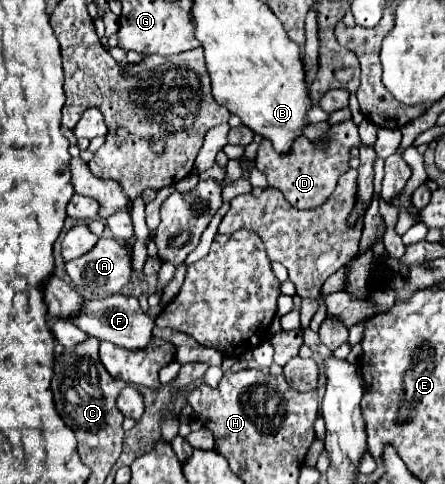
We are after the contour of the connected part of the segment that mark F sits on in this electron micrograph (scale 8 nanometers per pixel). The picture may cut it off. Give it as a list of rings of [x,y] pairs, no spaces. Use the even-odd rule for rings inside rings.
[[[113,294],[113,296],[105,298],[105,300],[89,300],[89,302],[85,302],[81,316],[75,320],[75,326],[79,326],[83,332],[87,332],[93,338],[107,340],[107,342],[123,346],[127,350],[143,350],[153,340],[151,330],[155,326],[155,320],[151,320],[139,308],[137,298],[123,296],[123,294]]]

